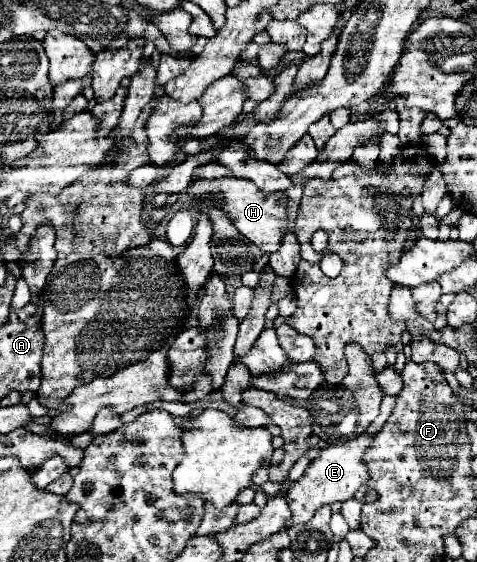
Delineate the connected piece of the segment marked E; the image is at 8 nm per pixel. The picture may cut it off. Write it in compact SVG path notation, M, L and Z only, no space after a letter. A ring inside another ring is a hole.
M362 433L354 441L328 445L326 449L322 449L320 457L316 457L306 467L304 475L286 487L286 499L288 499L288 507L294 515L294 525L310 521L314 511L320 509L322 505L332 505L334 501L346 501L346 499L354 497L354 493L360 489L360 485L368 483L368 469L360 461L360 457L366 453L370 443L372 443L372 437ZM288 493L290 493L290 497L288 497Z

